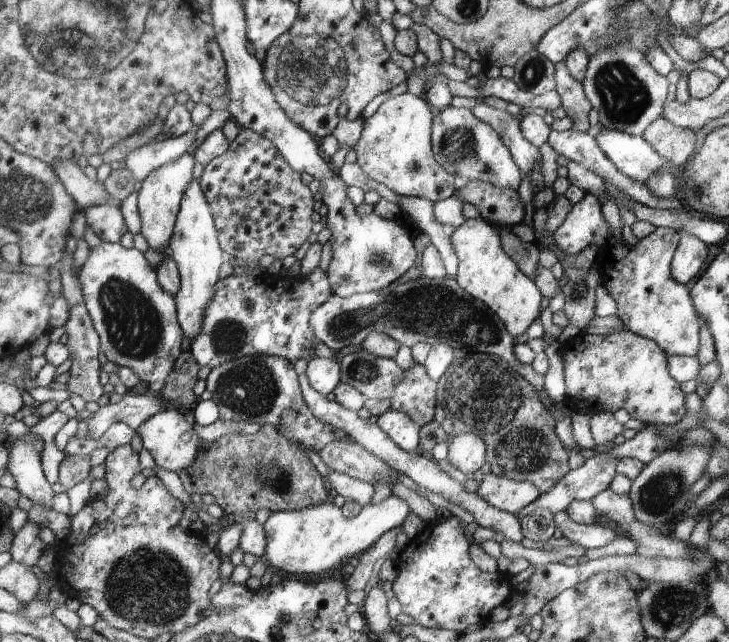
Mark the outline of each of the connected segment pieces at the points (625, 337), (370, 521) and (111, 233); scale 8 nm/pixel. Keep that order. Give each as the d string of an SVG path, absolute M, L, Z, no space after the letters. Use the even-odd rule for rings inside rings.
M618 331L606 335L579 334L574 338L572 347L563 348L565 391L568 400L576 411L587 408L593 414L610 410L624 409L628 414L650 425L671 427L687 413L686 394L679 382L670 372L668 355L653 340L638 334Z
M390 495L378 504L362 507L360 513L351 519L342 515L332 501L302 509L301 511L276 511L265 522L268 546L264 561L272 567L296 576L326 574L338 569L348 558L358 556L390 529L396 529L410 513L408 503L398 495Z
M108 203L90 205L86 208L85 217L88 226L102 241L118 243L126 234L126 222L117 205L108 206Z

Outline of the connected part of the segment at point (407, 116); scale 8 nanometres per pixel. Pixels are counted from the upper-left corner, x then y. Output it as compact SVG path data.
M413 93L390 96L372 116L363 120L363 133L353 149L357 154L356 163L372 180L387 186L402 197L424 197L436 203L454 195L457 190L454 187L455 176L438 164L433 152L433 143L430 142L430 126L433 126L430 107L428 102Z

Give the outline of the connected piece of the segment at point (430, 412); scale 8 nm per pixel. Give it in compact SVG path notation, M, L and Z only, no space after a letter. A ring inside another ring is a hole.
M416 364L405 371L389 401L390 410L404 413L423 427L436 418L437 381L428 376L422 365Z

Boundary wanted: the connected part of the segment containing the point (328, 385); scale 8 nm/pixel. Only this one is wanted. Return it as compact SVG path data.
M316 357L308 361L304 374L315 391L327 395L341 381L341 364L336 359Z

